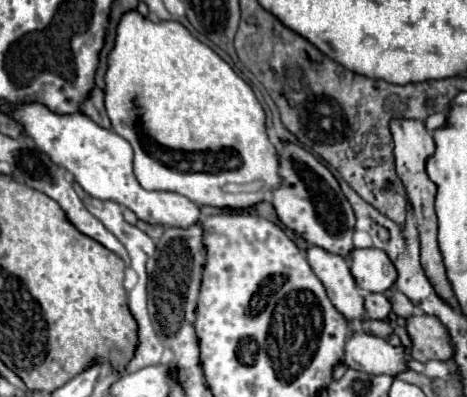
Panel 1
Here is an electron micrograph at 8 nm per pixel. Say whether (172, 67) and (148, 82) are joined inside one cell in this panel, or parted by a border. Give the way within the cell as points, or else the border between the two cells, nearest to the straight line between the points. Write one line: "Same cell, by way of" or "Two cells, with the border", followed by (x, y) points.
Same cell, by way of (161, 76)

